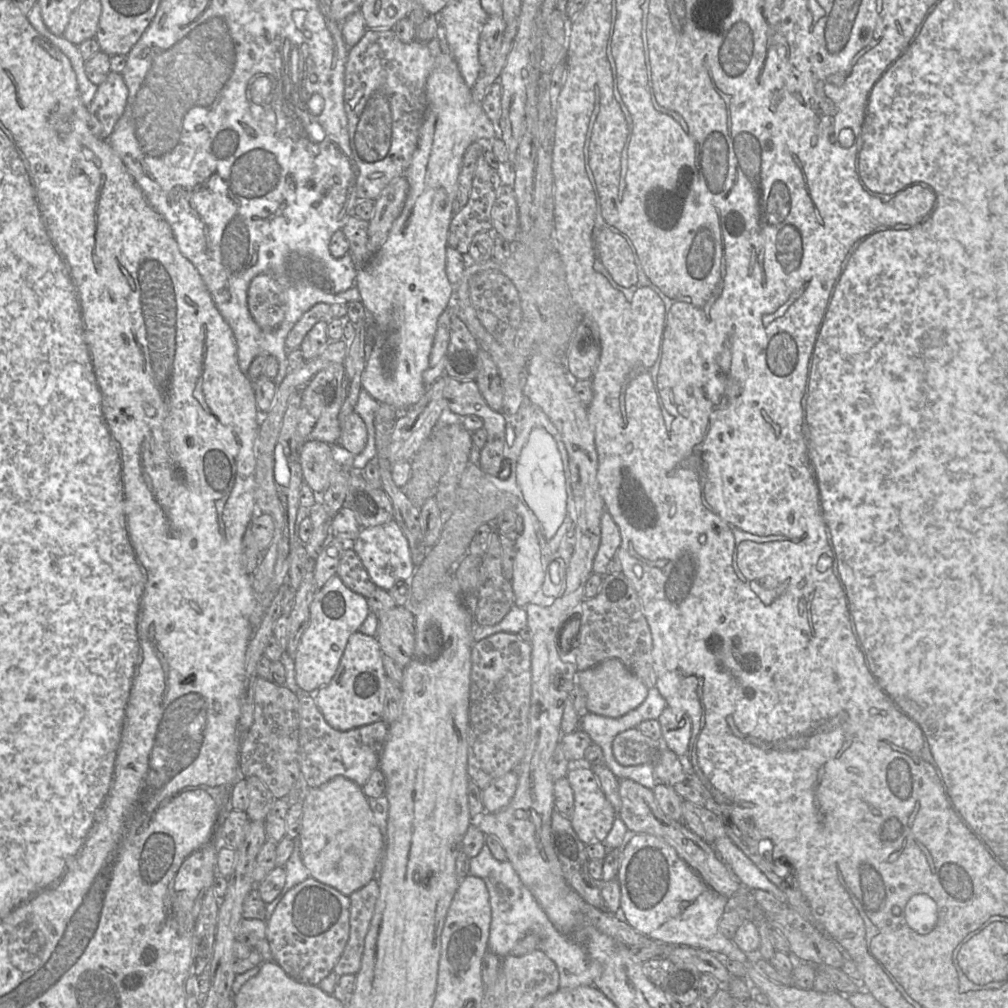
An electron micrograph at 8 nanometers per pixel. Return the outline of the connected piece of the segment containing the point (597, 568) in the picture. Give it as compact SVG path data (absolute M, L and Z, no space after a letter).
M608 512L601 516L601 541L593 561L593 571L600 575L608 574L608 563L616 556L621 544L619 527Z

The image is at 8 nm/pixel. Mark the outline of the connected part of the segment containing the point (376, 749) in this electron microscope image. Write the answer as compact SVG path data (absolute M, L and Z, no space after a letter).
M314 694L299 695L298 762L309 788L317 788L336 776L343 776L363 787L379 768L389 726L384 721L348 731L331 727L318 708Z

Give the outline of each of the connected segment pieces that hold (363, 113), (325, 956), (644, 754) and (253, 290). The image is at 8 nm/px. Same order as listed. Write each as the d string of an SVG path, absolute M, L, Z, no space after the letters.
M368 29L348 53L343 103L347 116L350 147L357 166L356 195L376 200L397 176L404 174L417 148L427 110L426 81L443 52L440 39L428 42L402 42L393 29Z
M309 876L288 890L266 921L272 960L298 982L318 985L329 975L349 938L349 896Z
M631 728L619 733L613 740L612 750L616 760L624 766L655 764L663 743Z
M259 274L250 282L247 305L261 329L274 330L284 319L287 306L285 288L273 275Z

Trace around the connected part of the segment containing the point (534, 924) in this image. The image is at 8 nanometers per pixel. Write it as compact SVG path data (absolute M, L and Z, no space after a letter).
M484 845L478 855L469 859L469 874L480 877L488 889L491 906L489 952L504 958L522 938L533 933L540 939L538 949L557 966L560 988L594 986L602 972L600 963L589 955L583 944L572 936L562 934L556 928L508 860L498 861Z

